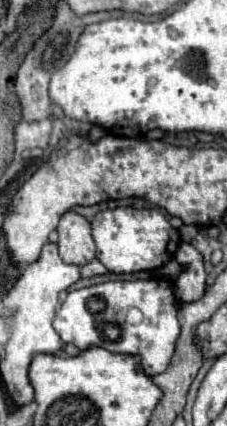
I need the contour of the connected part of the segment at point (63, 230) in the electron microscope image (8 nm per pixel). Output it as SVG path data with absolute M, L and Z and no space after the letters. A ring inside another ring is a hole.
M66 211L58 223L58 249L66 263L84 265L96 257L90 221L74 211Z

